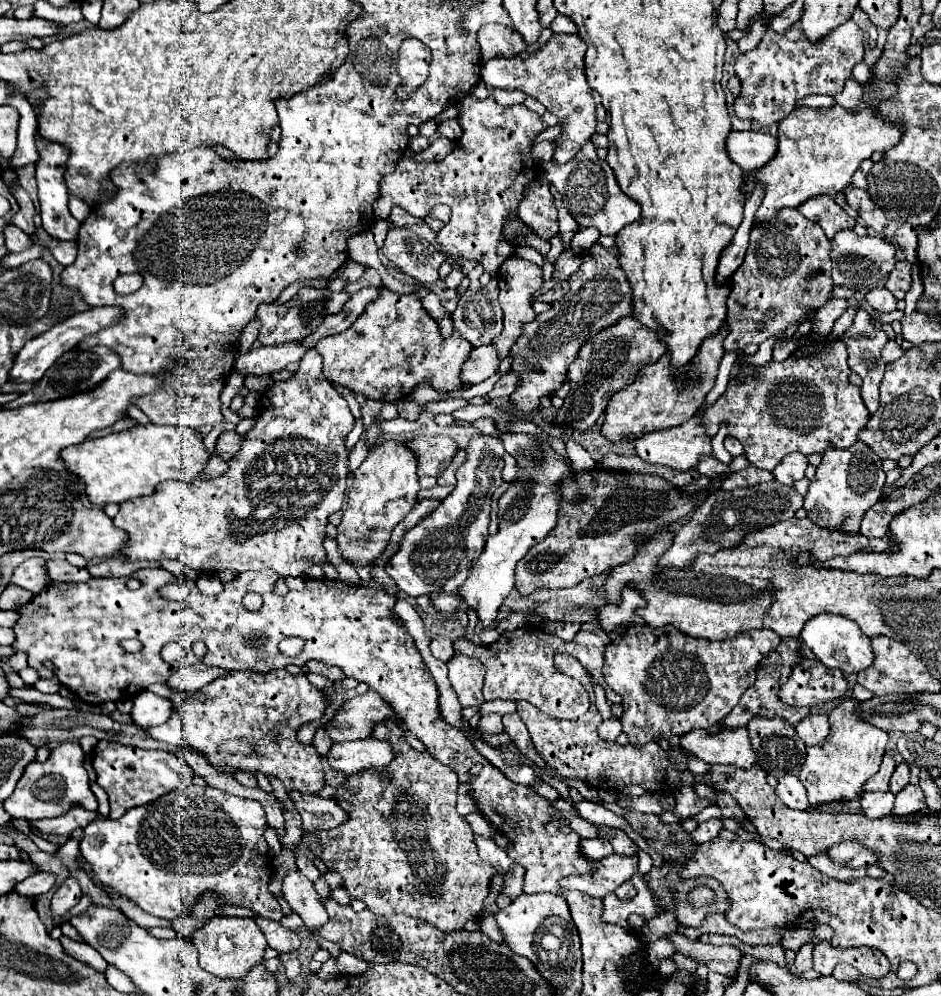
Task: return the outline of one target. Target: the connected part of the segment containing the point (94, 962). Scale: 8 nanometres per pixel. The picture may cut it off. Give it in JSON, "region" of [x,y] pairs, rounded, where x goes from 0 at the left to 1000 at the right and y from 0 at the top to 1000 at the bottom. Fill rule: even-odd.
{"region":[[[68,939],[64,941],[64,947],[66,947],[70,959],[74,959],[74,961],[79,961],[79,963],[83,963],[83,965],[96,969],[96,971],[100,971],[104,977],[113,977],[115,967],[113,967],[113,965],[108,963],[108,959],[106,959],[104,955],[100,955],[96,949],[74,945],[74,943],[68,941]]]}

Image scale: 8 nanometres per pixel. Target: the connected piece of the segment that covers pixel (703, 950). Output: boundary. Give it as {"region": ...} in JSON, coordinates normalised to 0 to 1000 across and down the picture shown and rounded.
{"region":[[[712,937],[708,939],[708,943],[716,949],[721,957],[731,959],[740,967],[746,967],[755,975],[761,975],[767,979],[778,979],[784,973],[784,965],[789,961],[782,951],[761,951],[755,947],[746,947],[744,943],[735,945],[735,943],[729,943],[725,937]]]}

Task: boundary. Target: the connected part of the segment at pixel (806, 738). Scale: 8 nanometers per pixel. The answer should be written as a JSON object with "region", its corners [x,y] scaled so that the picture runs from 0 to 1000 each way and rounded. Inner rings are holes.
{"region":[[[865,714],[859,720],[854,720],[848,728],[846,728],[846,736],[848,740],[857,746],[857,748],[867,748],[871,746],[880,736],[882,736],[882,726],[880,726],[880,718],[874,714]]]}

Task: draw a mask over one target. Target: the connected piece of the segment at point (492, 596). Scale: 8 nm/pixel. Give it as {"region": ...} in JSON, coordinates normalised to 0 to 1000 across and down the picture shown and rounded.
{"region":[[[536,435],[533,443],[538,455],[548,461],[555,473],[550,473],[546,489],[542,489],[529,503],[529,535],[519,539],[512,557],[499,573],[499,579],[489,589],[493,603],[506,611],[510,619],[510,630],[521,630],[527,623],[529,609],[546,591],[548,565],[559,557],[565,547],[576,543],[589,531],[597,499],[595,487],[601,479],[606,479],[604,459],[599,455],[591,455],[582,443],[563,435]]]}

